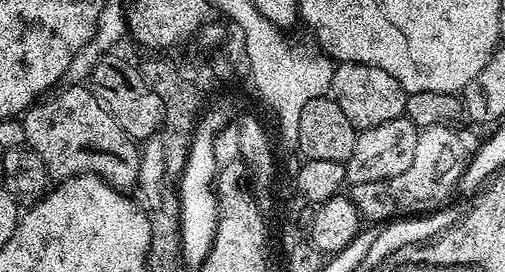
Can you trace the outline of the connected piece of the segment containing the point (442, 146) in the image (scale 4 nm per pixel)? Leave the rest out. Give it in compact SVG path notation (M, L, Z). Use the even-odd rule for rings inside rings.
M447 124L420 130L415 155L407 171L389 181L398 210L406 209L409 215L428 215L453 201L451 199L458 192L461 176L471 158L471 149L465 146L464 139L453 129L456 128L452 124Z

